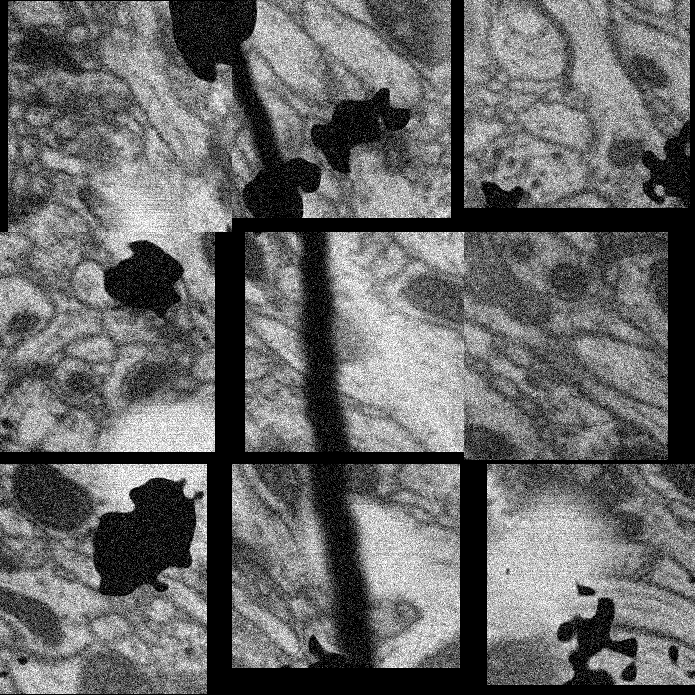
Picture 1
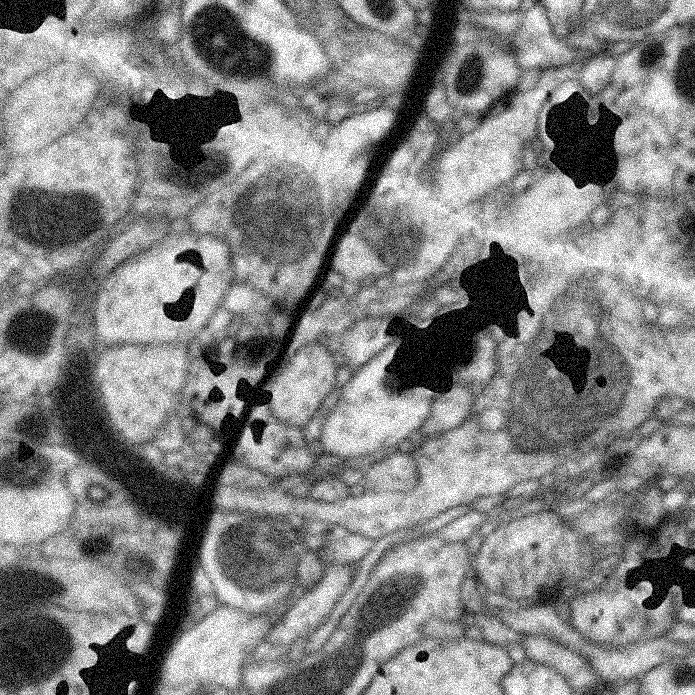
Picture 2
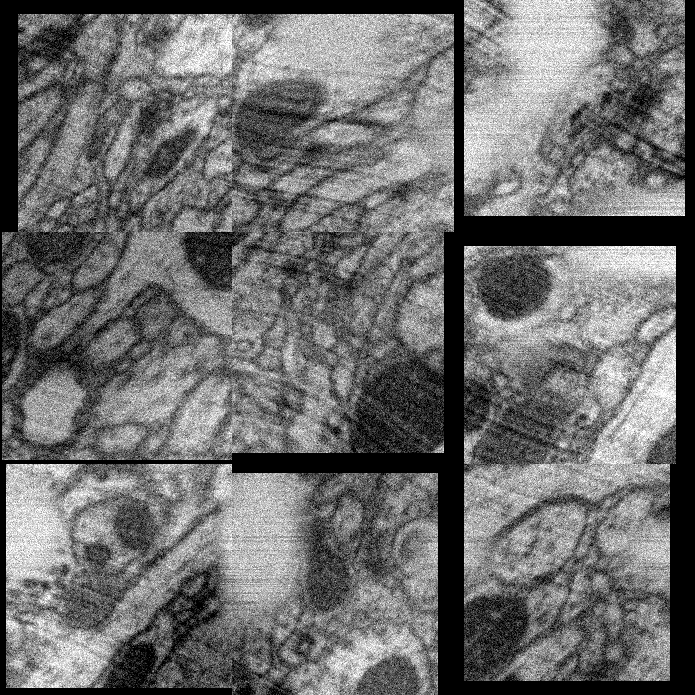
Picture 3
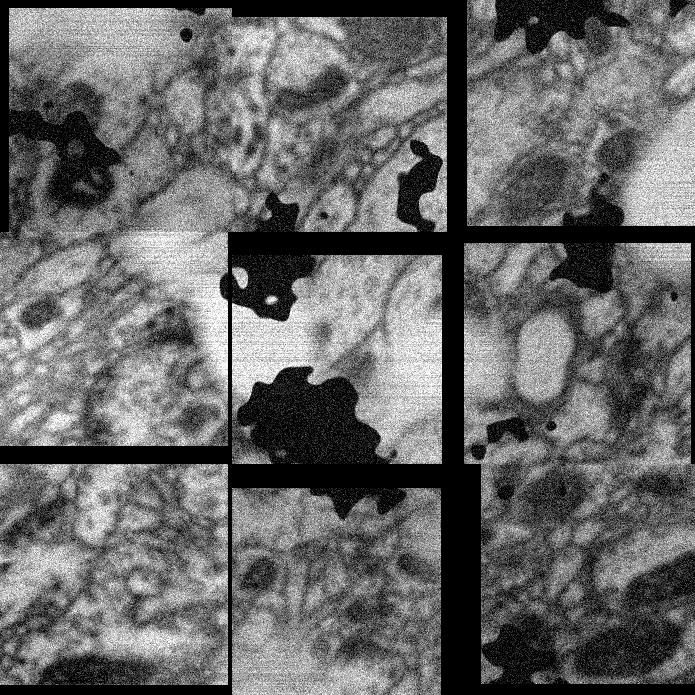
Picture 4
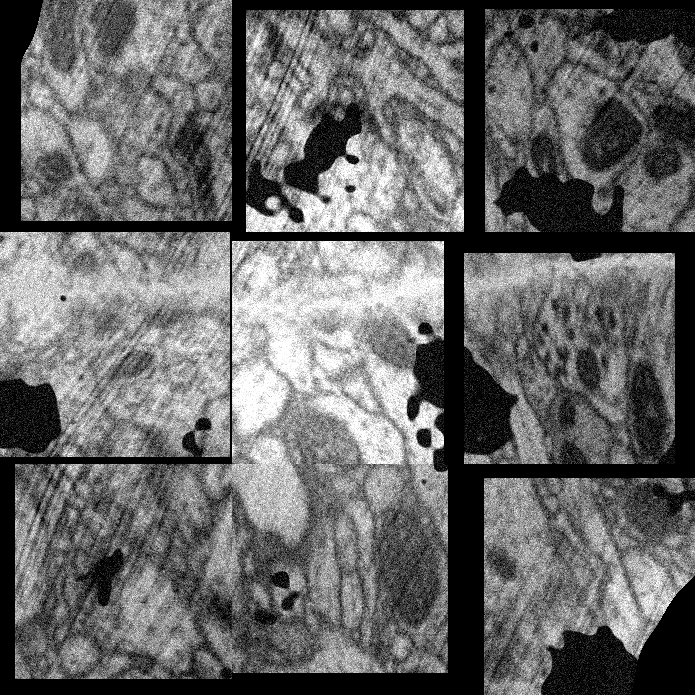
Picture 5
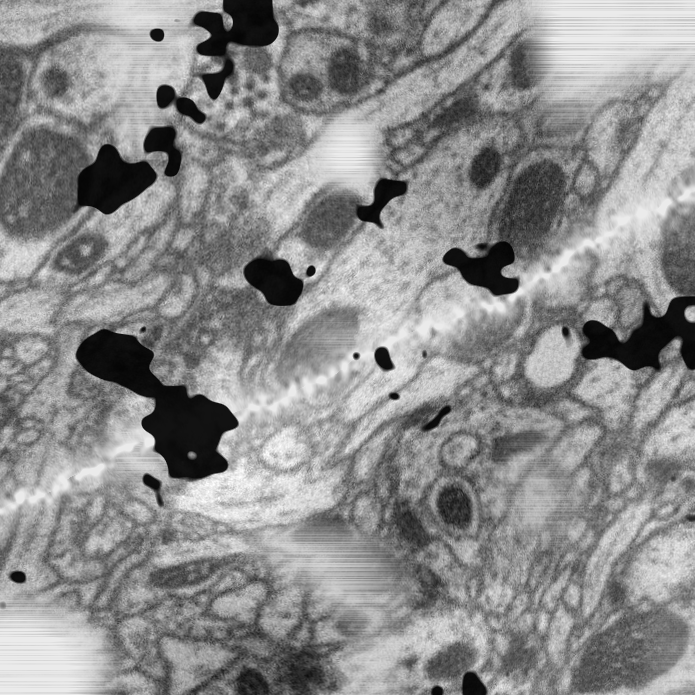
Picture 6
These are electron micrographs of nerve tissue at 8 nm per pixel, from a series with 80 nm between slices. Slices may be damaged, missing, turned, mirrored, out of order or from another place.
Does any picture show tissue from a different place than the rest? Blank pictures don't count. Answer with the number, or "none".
2

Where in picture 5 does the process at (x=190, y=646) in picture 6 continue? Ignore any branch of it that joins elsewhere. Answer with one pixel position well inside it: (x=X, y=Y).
(x=95, y=153)

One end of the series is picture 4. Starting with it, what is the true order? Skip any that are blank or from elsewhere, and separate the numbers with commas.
4, 5, 6, 3, 1

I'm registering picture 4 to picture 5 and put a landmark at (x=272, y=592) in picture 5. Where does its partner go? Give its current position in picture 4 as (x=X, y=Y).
(x=603, y=337)

